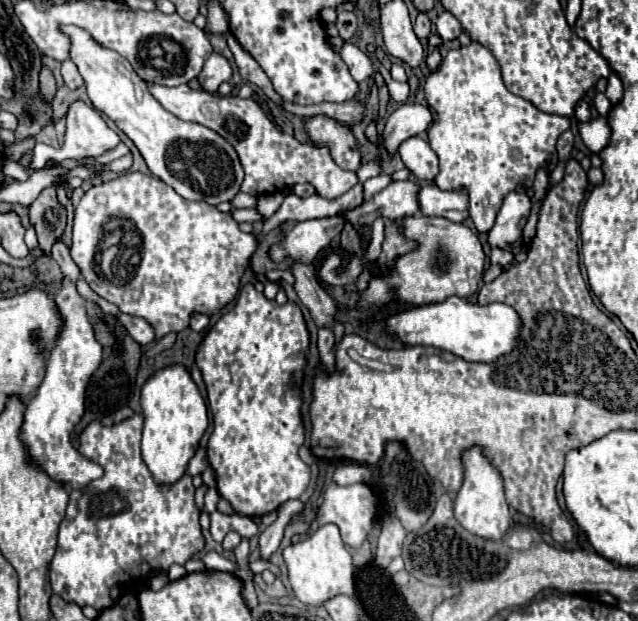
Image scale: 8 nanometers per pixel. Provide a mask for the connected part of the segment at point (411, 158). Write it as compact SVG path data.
M412 136L398 148L402 162L418 180L434 180L438 174L438 158L426 140Z

